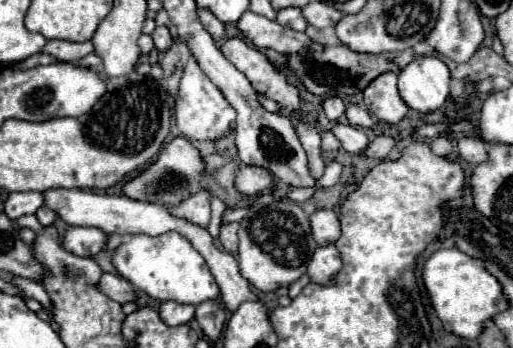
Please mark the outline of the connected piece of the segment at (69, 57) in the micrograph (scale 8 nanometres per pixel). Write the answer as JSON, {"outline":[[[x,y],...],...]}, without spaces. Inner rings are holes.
{"outline":[[[50,39],[44,45],[44,53],[56,57],[58,61],[68,61],[68,63],[76,63],[82,57],[86,57],[88,53],[94,51],[92,41],[84,41],[84,43],[72,43],[72,41],[60,41],[60,39]]]}

